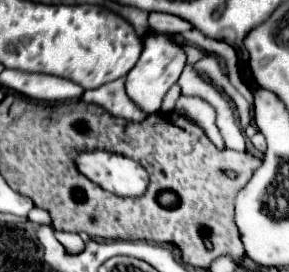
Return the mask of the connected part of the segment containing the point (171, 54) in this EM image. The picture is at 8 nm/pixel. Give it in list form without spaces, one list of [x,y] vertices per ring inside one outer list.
[[[150,33],[143,43],[142,57],[126,76],[125,89],[146,113],[158,113],[162,97],[178,81],[186,67],[186,51],[166,33]]]

